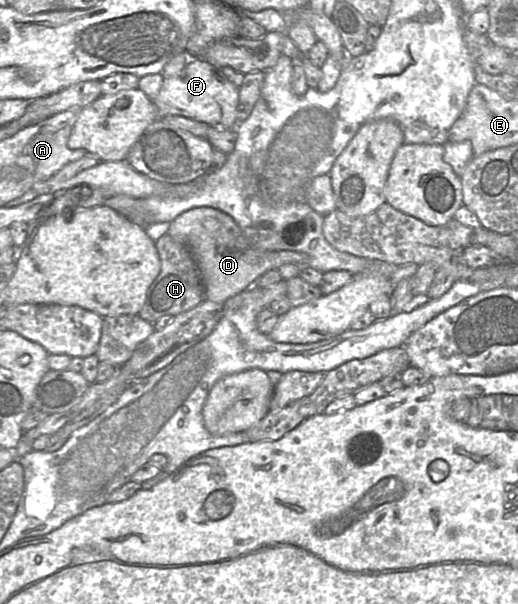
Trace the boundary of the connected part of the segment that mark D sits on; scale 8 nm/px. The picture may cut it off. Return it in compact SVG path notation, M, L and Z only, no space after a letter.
M203 207L184 212L170 223L169 234L189 249L203 277L205 300L215 303L224 303L249 289L264 273L283 265L296 265L300 271L309 268L306 254L256 248L230 216L214 208Z

